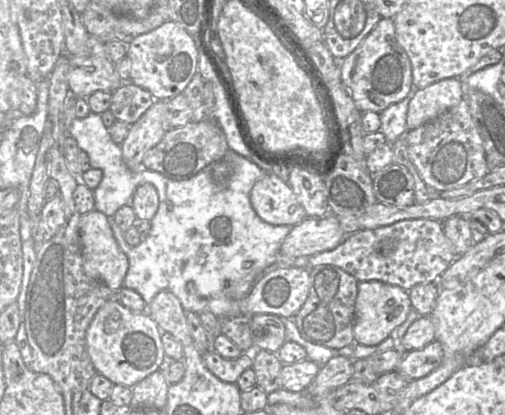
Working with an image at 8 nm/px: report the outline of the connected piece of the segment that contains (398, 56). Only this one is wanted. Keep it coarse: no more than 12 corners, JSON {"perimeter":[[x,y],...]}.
{"perimeter":[[381,18],[342,60],[361,112],[409,94],[411,63]]}

